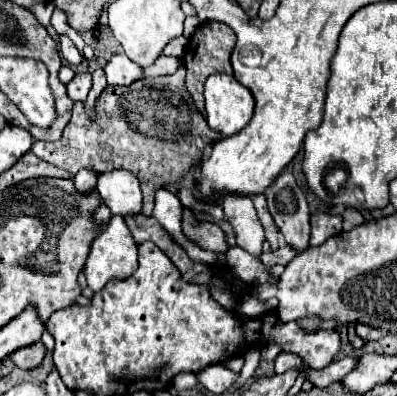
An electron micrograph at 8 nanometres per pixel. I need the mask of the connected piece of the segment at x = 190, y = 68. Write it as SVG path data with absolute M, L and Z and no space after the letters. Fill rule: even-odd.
M203 22L203 24L199 24L197 32L193 32L193 36L189 38L189 44L183 54L183 64L187 66L187 90L191 92L199 112L203 113L205 110L203 86L205 86L205 80L209 78L209 74L217 74L217 72L233 74L231 52L235 48L235 44L237 44L237 36L235 36L233 28L229 28L223 22ZM217 48L221 48L221 50L217 50ZM195 60L199 60L199 62L195 62Z

